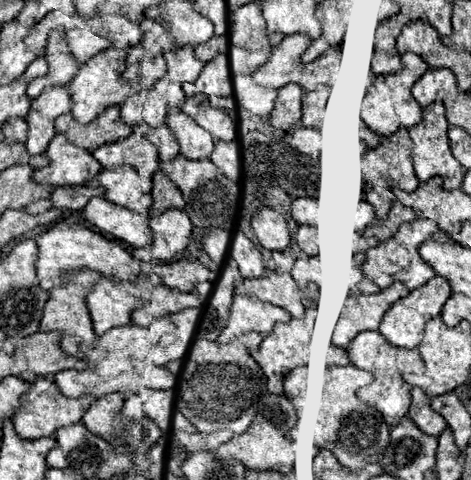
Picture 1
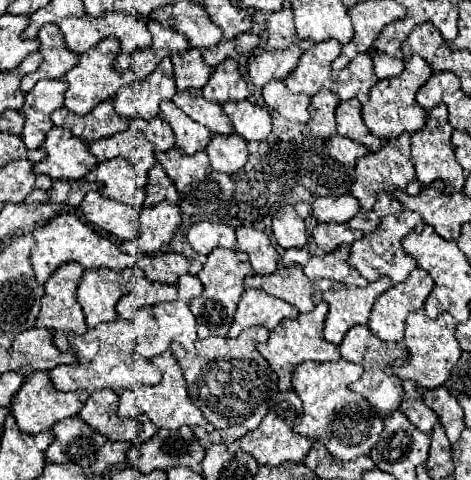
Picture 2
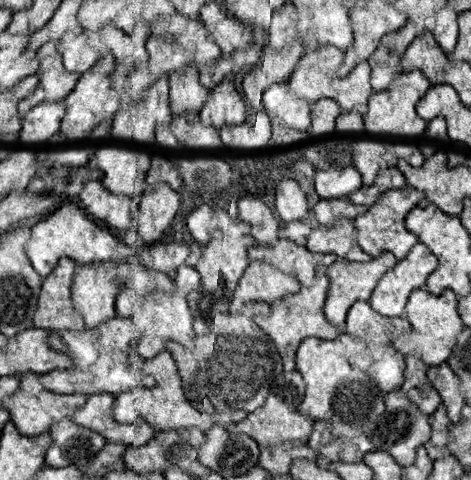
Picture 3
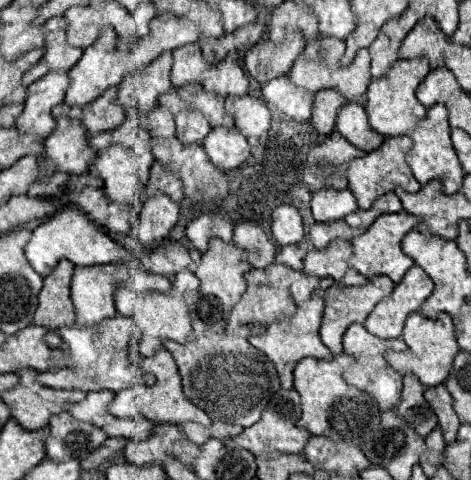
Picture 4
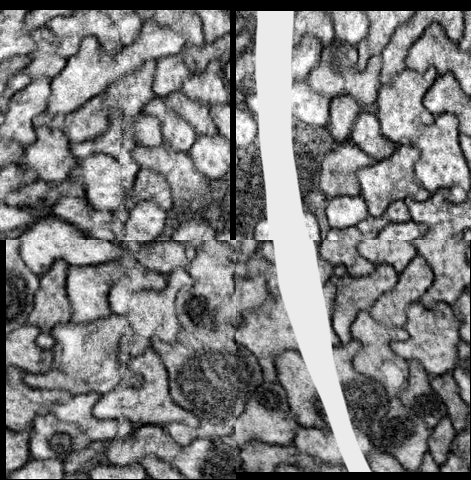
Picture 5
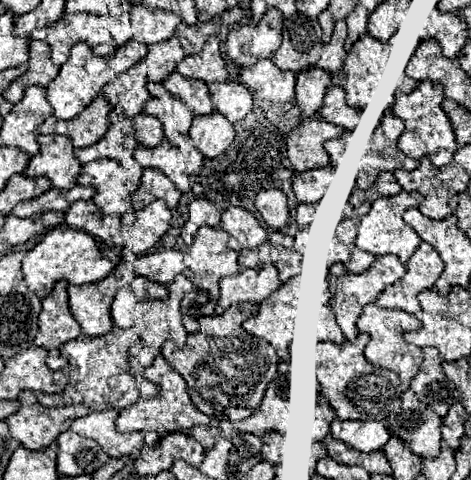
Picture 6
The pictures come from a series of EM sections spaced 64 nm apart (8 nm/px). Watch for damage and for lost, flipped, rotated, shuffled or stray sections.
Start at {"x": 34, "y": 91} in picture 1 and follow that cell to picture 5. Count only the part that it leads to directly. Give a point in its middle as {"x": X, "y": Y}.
{"x": 46, "y": 63}

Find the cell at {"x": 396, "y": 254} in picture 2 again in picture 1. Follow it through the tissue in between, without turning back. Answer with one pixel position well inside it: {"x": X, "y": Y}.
{"x": 397, "y": 259}

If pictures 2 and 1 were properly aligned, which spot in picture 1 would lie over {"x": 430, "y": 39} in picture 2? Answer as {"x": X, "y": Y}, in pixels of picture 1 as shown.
{"x": 424, "y": 34}

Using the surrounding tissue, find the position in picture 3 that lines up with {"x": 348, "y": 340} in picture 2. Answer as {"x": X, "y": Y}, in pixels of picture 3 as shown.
{"x": 351, "y": 317}

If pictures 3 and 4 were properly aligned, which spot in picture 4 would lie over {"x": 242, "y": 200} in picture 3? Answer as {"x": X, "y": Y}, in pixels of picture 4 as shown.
{"x": 239, "y": 228}

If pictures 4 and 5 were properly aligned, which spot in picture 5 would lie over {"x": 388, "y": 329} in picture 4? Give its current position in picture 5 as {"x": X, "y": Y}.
{"x": 393, "y": 319}

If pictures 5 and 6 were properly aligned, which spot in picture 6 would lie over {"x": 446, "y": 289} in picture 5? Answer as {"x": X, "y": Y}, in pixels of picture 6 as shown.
{"x": 458, "y": 273}

